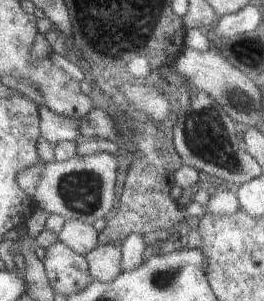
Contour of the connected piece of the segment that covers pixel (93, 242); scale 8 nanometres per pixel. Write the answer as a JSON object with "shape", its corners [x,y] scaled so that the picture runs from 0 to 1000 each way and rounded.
{"shape":[[[303,731],[250,734],[239,764],[220,777],[220,797],[239,801],[277,837],[330,850],[379,814],[375,771],[348,744]]]}

